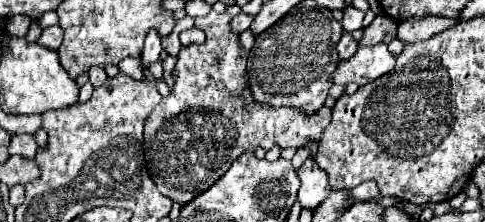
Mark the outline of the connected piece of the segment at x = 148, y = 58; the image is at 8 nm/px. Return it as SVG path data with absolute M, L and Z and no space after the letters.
M150 30L146 34L146 42L144 42L144 50L142 50L142 66L148 68L150 62L156 62L160 58L160 52L162 52L162 36L158 34L158 30Z

